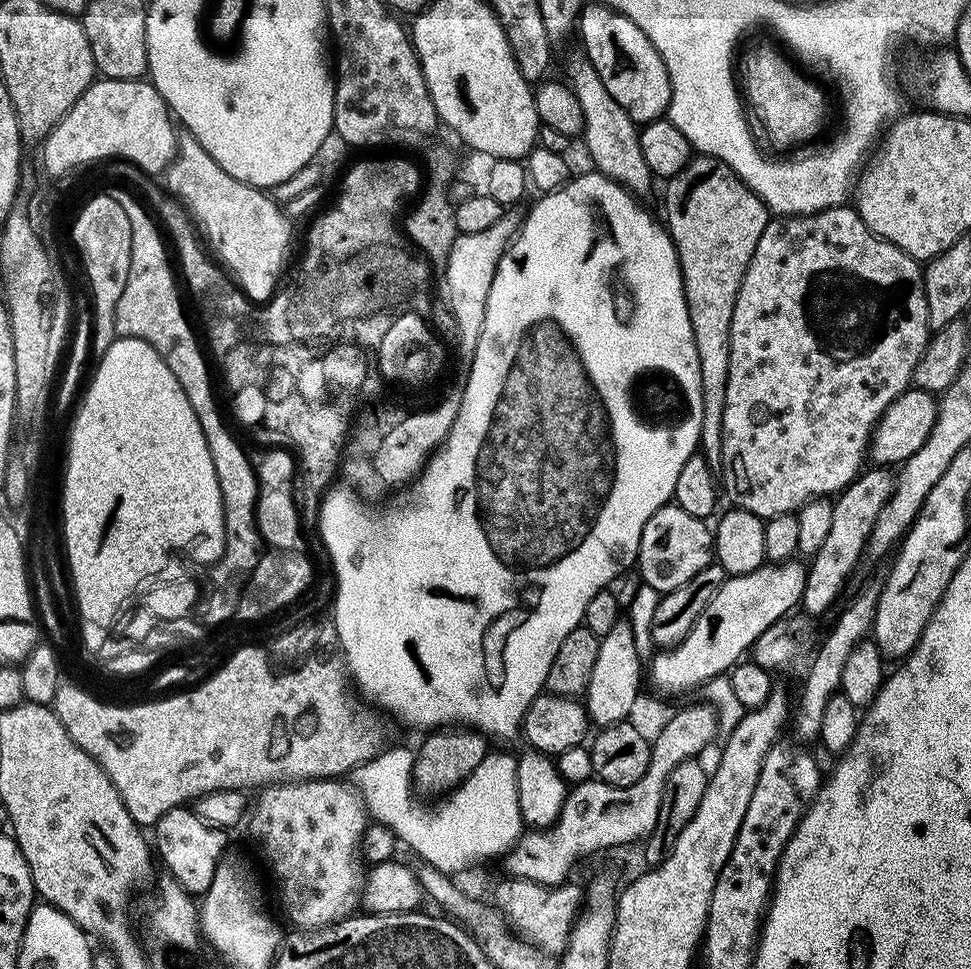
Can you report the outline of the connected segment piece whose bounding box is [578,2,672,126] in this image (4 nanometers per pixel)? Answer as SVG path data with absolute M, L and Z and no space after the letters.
M603 2L591 4L581 11L578 21L578 33L584 43L583 55L598 72L611 97L622 106L636 126L661 119L670 106L672 87L658 50L650 38L646 38L646 34L630 22L630 18L607 8Z

